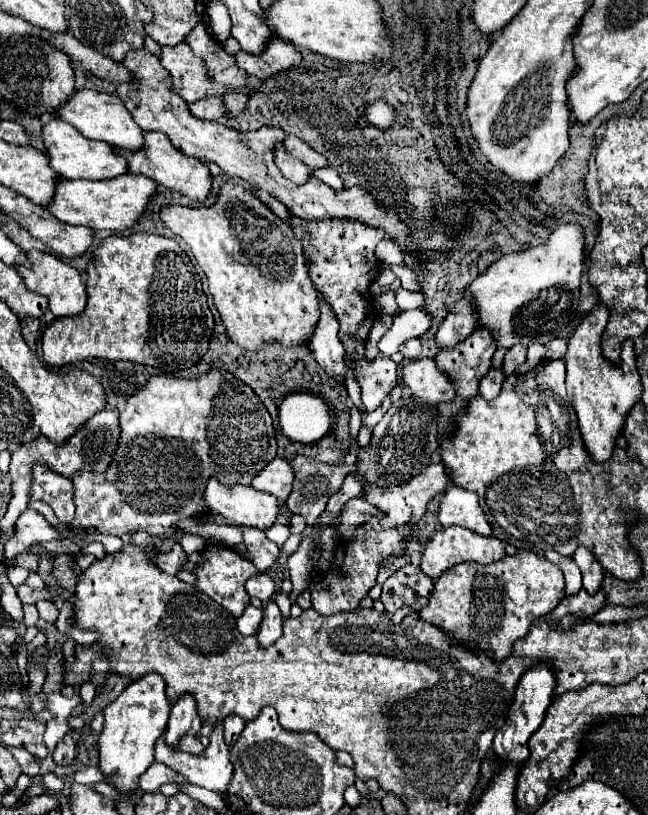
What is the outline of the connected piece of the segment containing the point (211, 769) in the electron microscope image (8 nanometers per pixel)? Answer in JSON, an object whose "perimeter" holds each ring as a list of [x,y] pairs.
{"perimeter":[[[219,720],[214,725],[213,731],[209,734],[209,746],[199,756],[187,754],[183,750],[171,750],[171,746],[167,746],[163,742],[163,736],[161,736],[159,742],[155,744],[155,762],[161,762],[161,764],[173,768],[175,772],[179,772],[181,776],[185,776],[195,786],[201,786],[201,788],[207,788],[207,790],[223,794],[227,790],[227,784],[231,780],[231,772],[233,772],[231,762],[229,762],[229,754],[227,754],[227,744],[223,740],[223,722]]]}

